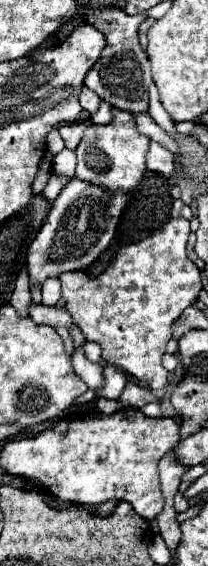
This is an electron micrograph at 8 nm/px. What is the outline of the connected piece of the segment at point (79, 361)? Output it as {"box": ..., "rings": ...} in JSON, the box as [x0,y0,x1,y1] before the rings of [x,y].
{"box":[73,349,103,391],"rings":[[[77,349],[77,353],[73,353],[73,369],[75,373],[89,385],[89,389],[97,391],[103,383],[103,373],[101,373],[101,365],[99,363],[91,363],[87,361],[83,349]]]}

